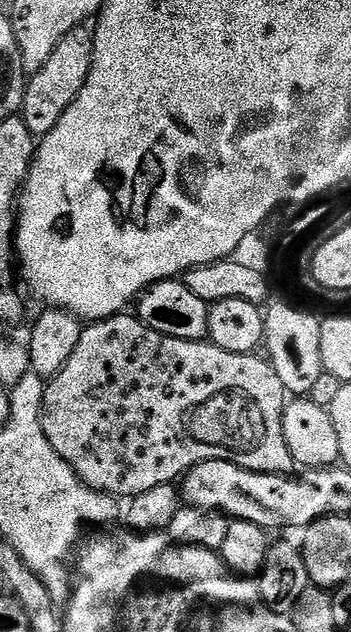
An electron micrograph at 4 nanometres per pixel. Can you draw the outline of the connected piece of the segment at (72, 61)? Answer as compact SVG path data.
M81 27L70 31L58 47L54 47L54 55L42 63L42 67L37 73L31 74L27 78L24 87L24 101L20 104L20 113L26 127L32 132L36 139L42 139L62 119L66 107L78 99L78 91L86 83L90 75L90 63L92 62L92 34L93 30L88 27Z

